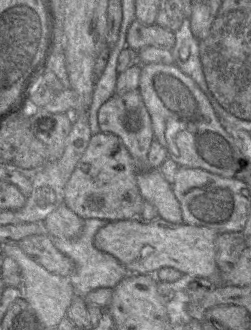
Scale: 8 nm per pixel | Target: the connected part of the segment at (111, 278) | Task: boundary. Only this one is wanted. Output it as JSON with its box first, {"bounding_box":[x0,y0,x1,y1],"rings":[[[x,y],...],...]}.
{"bounding_box":[51,219,130,297],"rings":[[[84,219],[80,235],[73,239],[51,237],[54,246],[75,264],[75,272],[68,278],[76,295],[84,297],[89,292],[98,288],[113,289],[123,278],[130,273],[112,255],[98,250],[94,246],[96,232],[104,227],[109,221],[100,219]]]}

